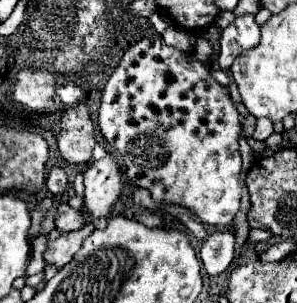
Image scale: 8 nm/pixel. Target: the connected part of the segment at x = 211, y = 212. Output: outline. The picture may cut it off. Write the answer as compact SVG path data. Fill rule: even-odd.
M158 33L134 43L110 75L98 111L98 127L104 141L118 153L126 177L150 191L156 201L190 209L202 223L228 227L240 209L240 121L230 91L210 73L210 63L198 61L194 49L180 51L166 45Z

